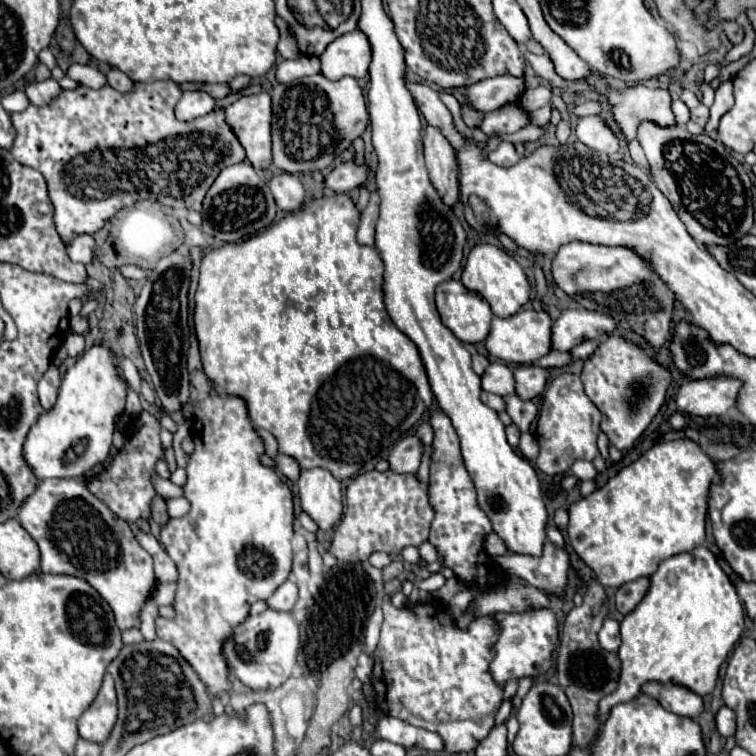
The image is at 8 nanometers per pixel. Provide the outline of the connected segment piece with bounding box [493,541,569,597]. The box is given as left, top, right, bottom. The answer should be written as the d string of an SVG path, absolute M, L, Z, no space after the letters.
M545 541L543 553L539 557L523 557L523 555L501 555L493 557L493 561L501 567L501 571L509 575L517 575L543 593L555 593L563 597L567 589L567 571L569 571L569 555L563 547Z

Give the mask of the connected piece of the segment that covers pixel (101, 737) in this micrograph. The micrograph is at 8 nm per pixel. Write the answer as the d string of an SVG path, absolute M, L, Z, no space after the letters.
M107 673L99 695L91 707L79 717L79 735L93 743L103 743L117 721L117 697L113 677Z

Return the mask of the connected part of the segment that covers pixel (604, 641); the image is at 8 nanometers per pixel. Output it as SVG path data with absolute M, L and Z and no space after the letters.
M605 619L601 631L599 631L599 641L605 651L619 651L621 647L621 635L619 635L619 621L615 619Z

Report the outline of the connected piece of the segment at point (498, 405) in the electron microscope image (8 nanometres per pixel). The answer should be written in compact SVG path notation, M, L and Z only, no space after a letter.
M481 391L481 401L483 401L487 407L491 407L493 411L503 411L503 409L505 409L505 401L503 401L503 397L499 397L499 395Z

